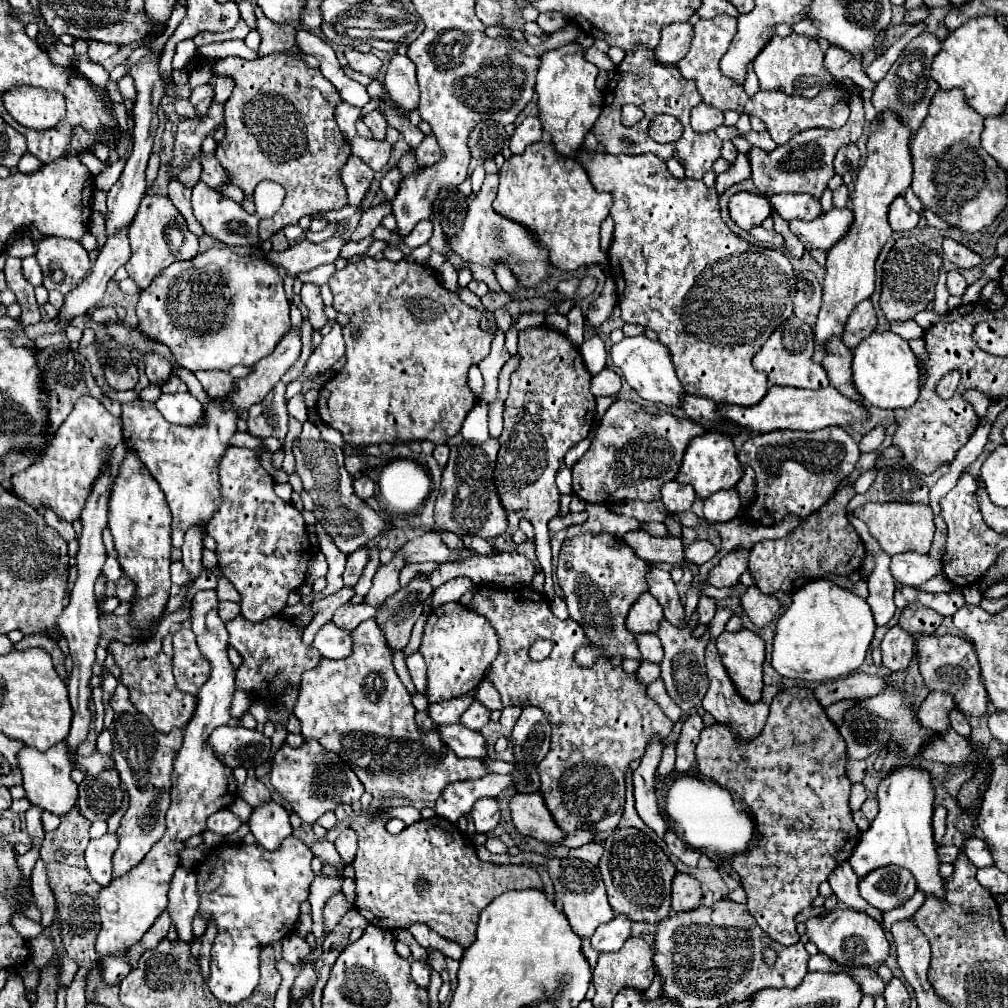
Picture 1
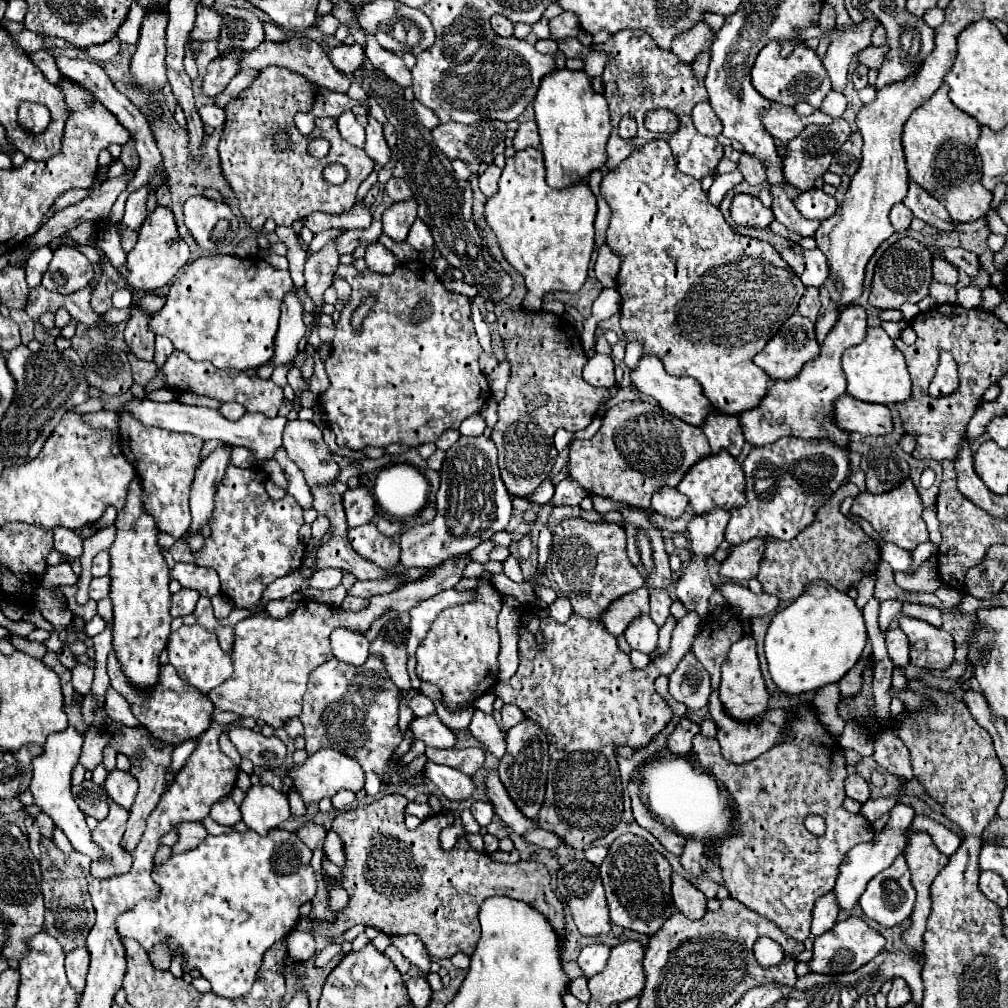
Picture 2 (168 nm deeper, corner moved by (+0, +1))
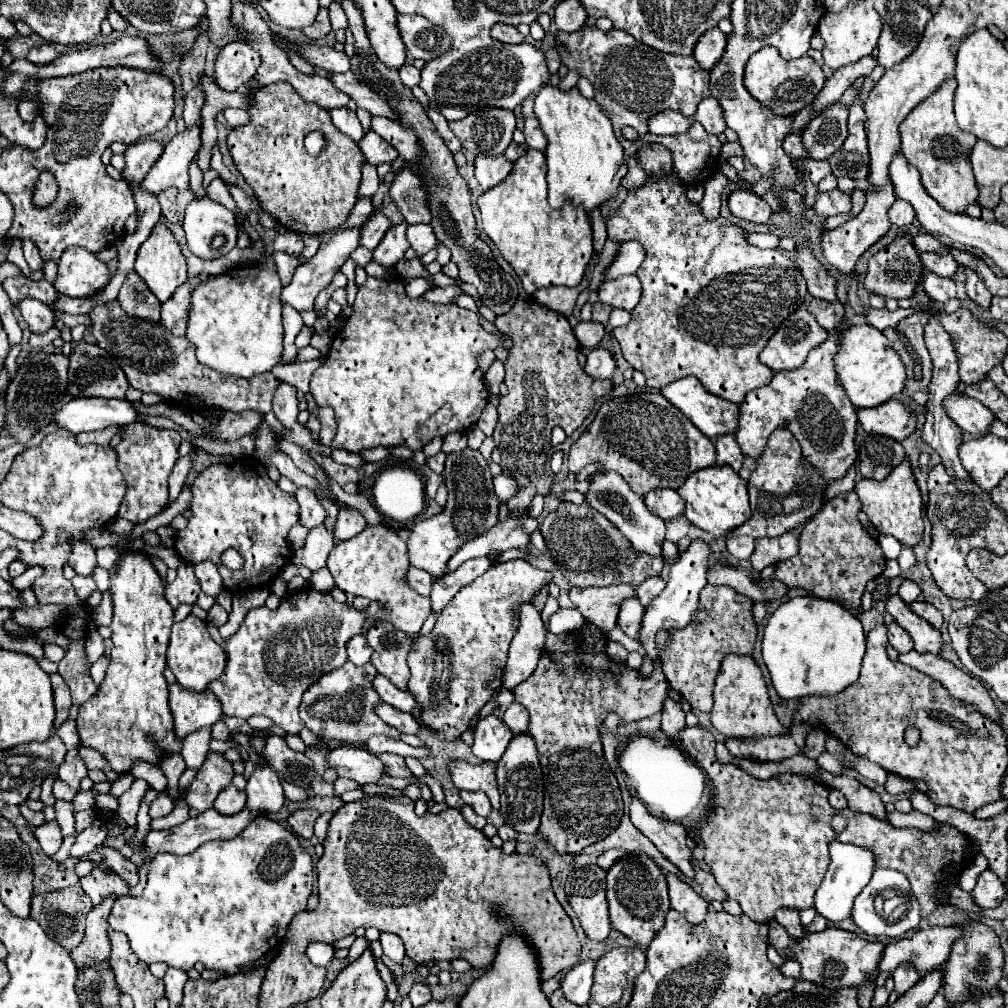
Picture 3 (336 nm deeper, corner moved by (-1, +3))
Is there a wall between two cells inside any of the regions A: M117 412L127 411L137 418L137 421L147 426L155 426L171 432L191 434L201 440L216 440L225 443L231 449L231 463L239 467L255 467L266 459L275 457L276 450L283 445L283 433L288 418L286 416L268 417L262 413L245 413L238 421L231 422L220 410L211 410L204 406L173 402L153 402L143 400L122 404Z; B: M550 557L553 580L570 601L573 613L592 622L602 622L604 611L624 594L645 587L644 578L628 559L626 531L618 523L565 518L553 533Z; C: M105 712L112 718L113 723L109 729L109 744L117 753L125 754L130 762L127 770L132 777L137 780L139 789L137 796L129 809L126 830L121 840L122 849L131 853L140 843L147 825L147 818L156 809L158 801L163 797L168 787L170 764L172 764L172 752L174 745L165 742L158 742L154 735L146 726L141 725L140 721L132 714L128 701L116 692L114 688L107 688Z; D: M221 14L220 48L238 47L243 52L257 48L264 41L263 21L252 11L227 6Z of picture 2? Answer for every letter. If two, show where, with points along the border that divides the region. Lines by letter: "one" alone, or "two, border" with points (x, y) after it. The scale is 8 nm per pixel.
A: two, border (230, 448), (232, 446), (244, 446), (255, 456), (258, 463)
B: one
C: two, border (113, 722), (121, 721), (131, 726), (140, 725)
D: one

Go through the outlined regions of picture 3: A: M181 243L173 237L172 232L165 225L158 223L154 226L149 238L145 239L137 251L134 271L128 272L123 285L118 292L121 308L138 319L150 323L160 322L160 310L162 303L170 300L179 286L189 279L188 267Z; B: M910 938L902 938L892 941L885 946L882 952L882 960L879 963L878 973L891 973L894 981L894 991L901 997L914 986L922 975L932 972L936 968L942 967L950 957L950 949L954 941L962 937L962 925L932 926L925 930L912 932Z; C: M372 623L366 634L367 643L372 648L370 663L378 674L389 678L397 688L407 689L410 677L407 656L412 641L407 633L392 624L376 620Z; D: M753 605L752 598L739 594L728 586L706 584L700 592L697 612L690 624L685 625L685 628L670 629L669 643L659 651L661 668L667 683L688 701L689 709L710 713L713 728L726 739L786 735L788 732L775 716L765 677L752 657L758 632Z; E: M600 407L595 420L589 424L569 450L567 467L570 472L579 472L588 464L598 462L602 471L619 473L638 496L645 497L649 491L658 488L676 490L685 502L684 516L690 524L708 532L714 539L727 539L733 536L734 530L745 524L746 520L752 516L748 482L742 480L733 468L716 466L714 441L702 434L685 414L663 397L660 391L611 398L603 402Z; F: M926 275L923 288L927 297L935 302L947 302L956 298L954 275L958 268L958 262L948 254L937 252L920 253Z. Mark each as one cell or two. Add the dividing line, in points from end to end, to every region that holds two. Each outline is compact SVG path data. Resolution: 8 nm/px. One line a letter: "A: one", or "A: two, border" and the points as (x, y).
A: two, border (133, 271), (147, 287), (162, 302)
B: two, border (891, 974), (904, 962), (909, 962), (922, 974)
C: one
D: two, border (751, 655), (729, 653), (722, 658), (714, 680), (710, 712)
E: two, border (715, 465), (697, 469), (676, 490)
F: two, border (926, 273), (932, 272), (952, 278)

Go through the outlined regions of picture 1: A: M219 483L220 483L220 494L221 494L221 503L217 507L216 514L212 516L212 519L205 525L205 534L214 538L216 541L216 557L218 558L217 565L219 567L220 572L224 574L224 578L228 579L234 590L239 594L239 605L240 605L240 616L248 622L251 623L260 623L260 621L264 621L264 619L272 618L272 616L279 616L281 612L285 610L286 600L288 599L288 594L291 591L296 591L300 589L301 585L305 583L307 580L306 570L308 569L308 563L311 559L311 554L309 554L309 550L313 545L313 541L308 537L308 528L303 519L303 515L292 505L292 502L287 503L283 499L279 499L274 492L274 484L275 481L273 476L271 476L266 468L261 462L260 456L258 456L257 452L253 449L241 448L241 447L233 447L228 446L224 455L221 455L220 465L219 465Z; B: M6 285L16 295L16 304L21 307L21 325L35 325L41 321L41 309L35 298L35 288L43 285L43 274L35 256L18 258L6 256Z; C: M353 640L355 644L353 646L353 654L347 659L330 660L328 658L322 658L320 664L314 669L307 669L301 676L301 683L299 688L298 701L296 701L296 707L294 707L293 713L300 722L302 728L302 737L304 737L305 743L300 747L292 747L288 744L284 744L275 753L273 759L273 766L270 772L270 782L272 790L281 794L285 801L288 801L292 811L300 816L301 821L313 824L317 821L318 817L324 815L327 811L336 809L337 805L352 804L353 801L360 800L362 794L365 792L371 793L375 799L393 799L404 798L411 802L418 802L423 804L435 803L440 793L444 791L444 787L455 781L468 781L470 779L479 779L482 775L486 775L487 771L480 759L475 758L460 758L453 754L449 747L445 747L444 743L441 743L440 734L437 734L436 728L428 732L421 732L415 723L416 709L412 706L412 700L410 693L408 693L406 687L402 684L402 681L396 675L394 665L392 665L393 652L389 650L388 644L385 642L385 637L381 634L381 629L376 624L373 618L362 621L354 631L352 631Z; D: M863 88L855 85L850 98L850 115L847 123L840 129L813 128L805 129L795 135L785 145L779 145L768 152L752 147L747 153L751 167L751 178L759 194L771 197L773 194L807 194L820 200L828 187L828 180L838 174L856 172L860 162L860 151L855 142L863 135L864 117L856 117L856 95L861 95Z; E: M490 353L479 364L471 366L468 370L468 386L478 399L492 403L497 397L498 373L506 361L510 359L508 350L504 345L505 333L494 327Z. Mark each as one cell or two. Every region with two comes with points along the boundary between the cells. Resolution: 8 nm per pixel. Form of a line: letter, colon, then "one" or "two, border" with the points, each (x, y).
A: one
B: two, border (23, 258), (22, 274), (34, 288)
C: two, border (305, 741), (314, 739), (321, 746), (335, 752), (357, 776), (365, 791)
D: two, border (854, 143), (844, 144), (833, 156), (832, 166), (835, 173)
E: two, border (479, 364), (478, 367), (483, 378), (480, 398)

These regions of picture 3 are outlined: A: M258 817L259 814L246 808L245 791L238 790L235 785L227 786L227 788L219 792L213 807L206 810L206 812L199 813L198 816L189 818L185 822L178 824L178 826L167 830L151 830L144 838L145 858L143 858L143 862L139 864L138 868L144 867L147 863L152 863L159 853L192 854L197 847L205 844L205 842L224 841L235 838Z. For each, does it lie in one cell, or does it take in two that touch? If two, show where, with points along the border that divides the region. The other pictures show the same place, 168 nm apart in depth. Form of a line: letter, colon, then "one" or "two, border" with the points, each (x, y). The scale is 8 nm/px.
A: two, border (211, 807), (225, 815), (239, 811), (243, 807), (245, 808)

